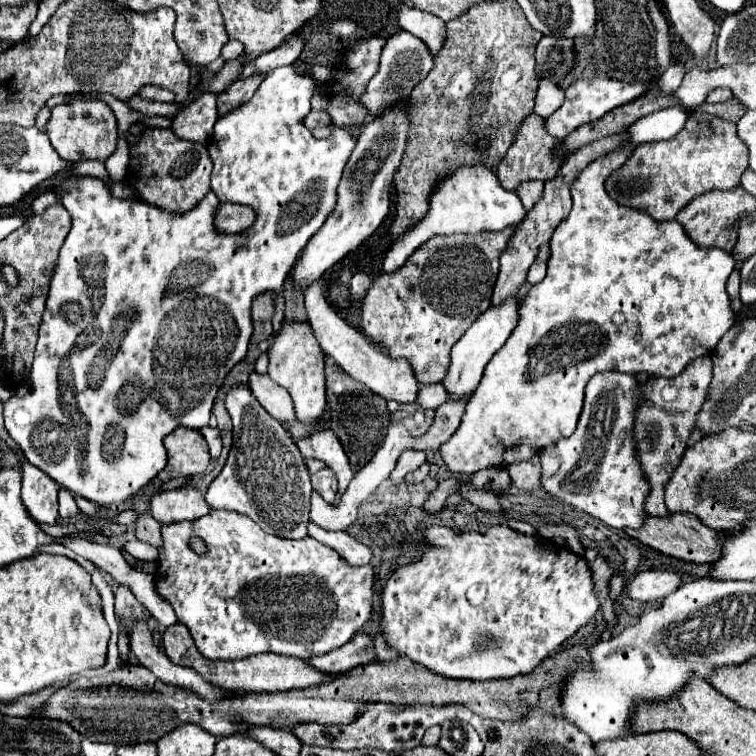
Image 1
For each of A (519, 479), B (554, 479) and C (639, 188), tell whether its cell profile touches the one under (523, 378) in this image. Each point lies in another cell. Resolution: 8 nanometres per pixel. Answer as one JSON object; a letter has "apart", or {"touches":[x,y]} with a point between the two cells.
{"A":{"touches":[522,459]},"B":{"touches":[583,401]},"C":{"touches":[626,162]}}

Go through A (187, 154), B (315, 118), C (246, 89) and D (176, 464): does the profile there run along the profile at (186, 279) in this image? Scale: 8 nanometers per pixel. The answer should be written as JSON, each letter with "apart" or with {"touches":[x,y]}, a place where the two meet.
{"A":{"touches":[199,202]},"B":{"touches":[303,120]},"C":{"touches":[246,101]},"D":{"touches":[164,445]}}

